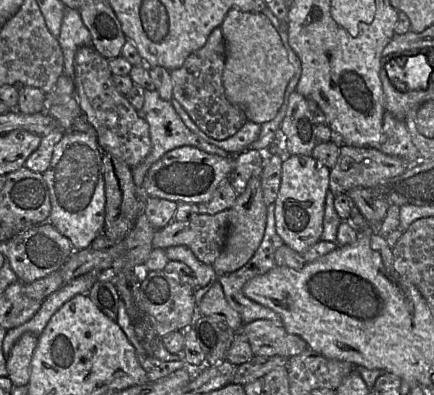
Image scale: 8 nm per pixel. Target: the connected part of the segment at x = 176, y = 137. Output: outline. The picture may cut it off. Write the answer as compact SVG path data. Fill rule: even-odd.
M146 90L144 93L144 104L143 107L138 110L139 117L143 118L149 125L149 132L151 138L151 151L147 155L147 157L137 166L131 168L132 178L137 187L137 195L139 198L145 198L147 200L148 197L145 194L143 188L143 182L145 176L149 170L149 168L157 162L163 155L165 155L168 151L181 147L181 146L194 146L202 151L207 153L216 154L220 156L228 156L230 155L222 148L219 148L213 144L210 144L203 140L201 137L192 132L182 121L175 108L173 107L170 101L166 101L162 99L157 92L157 90L149 91Z

